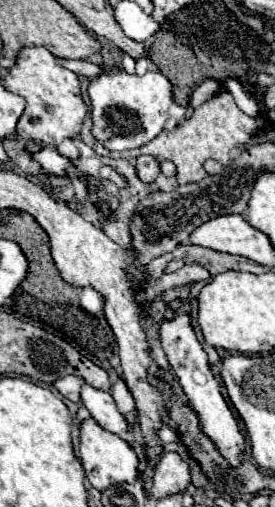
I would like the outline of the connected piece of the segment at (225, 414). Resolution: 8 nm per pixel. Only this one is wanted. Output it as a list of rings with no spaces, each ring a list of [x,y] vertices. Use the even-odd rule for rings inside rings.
[[[173,302],[171,306],[179,310],[179,316],[175,320],[165,320],[161,324],[161,330],[159,330],[165,354],[169,358],[169,366],[177,374],[179,384],[181,384],[187,400],[189,400],[189,406],[199,414],[201,430],[215,442],[217,450],[225,456],[225,460],[231,466],[237,466],[239,464],[239,454],[243,450],[243,434],[239,432],[237,422],[235,422],[225,398],[221,396],[221,386],[215,380],[213,372],[209,370],[207,354],[203,352],[191,324],[189,324],[189,304],[187,302]]]

